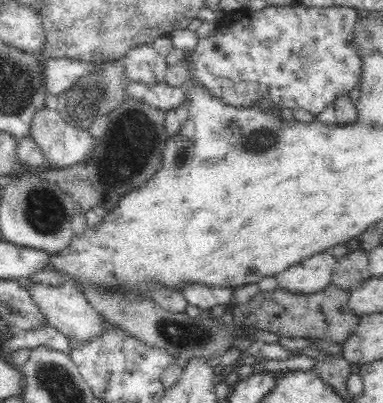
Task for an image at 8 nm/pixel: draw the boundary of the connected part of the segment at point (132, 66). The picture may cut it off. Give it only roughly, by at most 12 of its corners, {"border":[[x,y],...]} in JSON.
{"border":[[138,44],[123,57],[127,78],[144,85],[165,81],[165,58]]}

